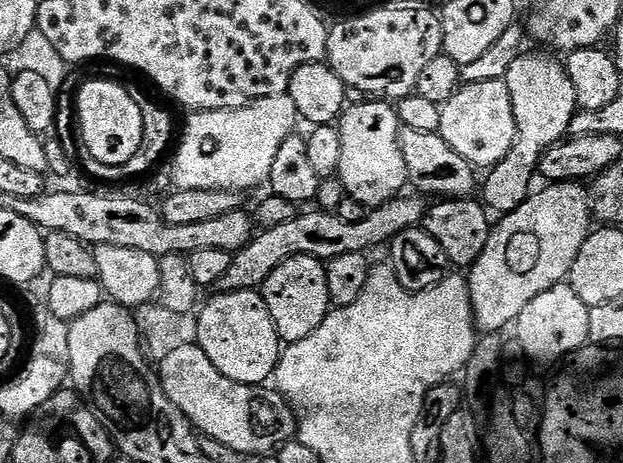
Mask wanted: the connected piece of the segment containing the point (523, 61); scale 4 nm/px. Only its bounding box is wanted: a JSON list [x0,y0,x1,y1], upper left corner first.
[481,52,579,216]

